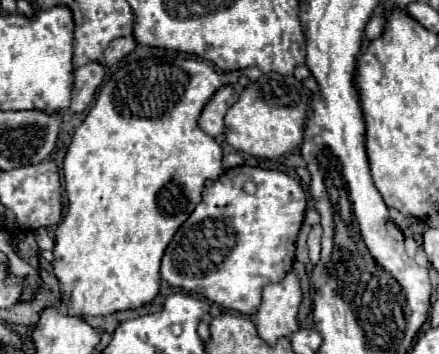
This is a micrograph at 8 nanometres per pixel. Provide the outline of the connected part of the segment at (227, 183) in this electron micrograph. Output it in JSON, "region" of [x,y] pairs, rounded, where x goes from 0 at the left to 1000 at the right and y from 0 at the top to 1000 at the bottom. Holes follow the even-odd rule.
{"region":[[[549,466],[549,472],[531,472],[531,477],[517,477],[481,528],[467,528],[462,540],[462,568],[444,585],[444,596],[431,607],[431,619],[408,641],[408,653],[399,658],[394,669],[394,686],[380,692],[376,703],[376,720],[367,732],[367,788],[380,794],[385,805],[394,811],[408,811],[417,822],[435,822],[435,828],[449,828],[476,850],[485,850],[490,862],[508,867],[508,873],[531,873],[531,879],[544,879],[554,890],[581,890],[590,862],[595,862],[595,822],[604,805],[613,799],[636,799],[654,766],[667,754],[667,732],[672,732],[672,681],[677,681],[677,658],[686,647],[686,630],[690,630],[690,607],[695,607],[695,540],[686,534],[686,523],[658,500],[654,489],[645,483],[622,483],[622,477],[595,477],[595,472],[563,472],[563,466]],[[576,500],[576,517],[585,523],[585,540],[576,551],[563,551],[554,545],[554,517],[567,511]]]}

